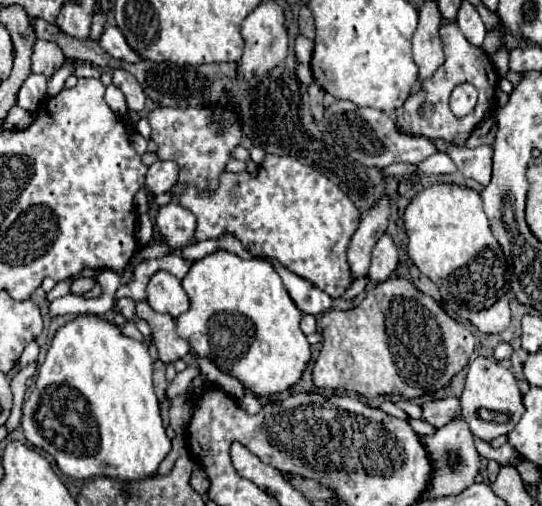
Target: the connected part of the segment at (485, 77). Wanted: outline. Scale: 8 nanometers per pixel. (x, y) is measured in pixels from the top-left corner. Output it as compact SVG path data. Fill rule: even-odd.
M455 21L441 25L439 37L445 47L445 63L435 71L433 77L429 77L421 85L421 89L417 89L405 101L405 105L401 109L397 109L397 125L405 133L411 133L411 135L421 135L421 137L431 137L431 139L441 137L441 139L449 139L451 143L463 145L467 141L467 137L471 135L471 131L485 119L485 115L489 115L493 111L493 107L497 109L497 103L493 103L493 99L495 99L495 91L499 85L499 75L497 75L489 55L481 47L471 45L463 37L463 33ZM461 83L471 83L479 91L479 101L469 115L457 119L449 109L449 95Z

